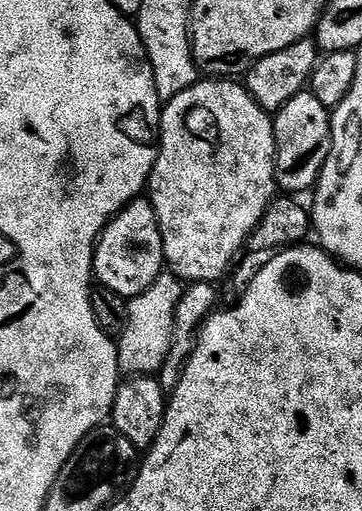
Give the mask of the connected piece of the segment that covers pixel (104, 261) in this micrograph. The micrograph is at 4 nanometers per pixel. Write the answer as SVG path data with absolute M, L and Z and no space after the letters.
M139 198L130 201L125 208L111 218L98 244L94 248L94 276L103 288L112 290L124 298L144 294L152 282L167 267L164 242L156 218L156 210L149 199Z

